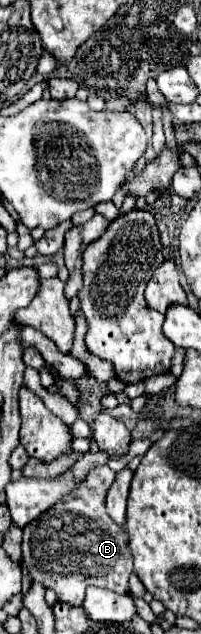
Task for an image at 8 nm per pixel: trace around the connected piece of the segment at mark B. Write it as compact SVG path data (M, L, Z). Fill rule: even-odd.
M108 466L92 468L68 496L58 500L24 528L24 566L32 580L52 588L60 602L82 606L84 590L88 586L128 594L128 576L134 570L128 534L106 514L106 492L112 482L114 472Z

